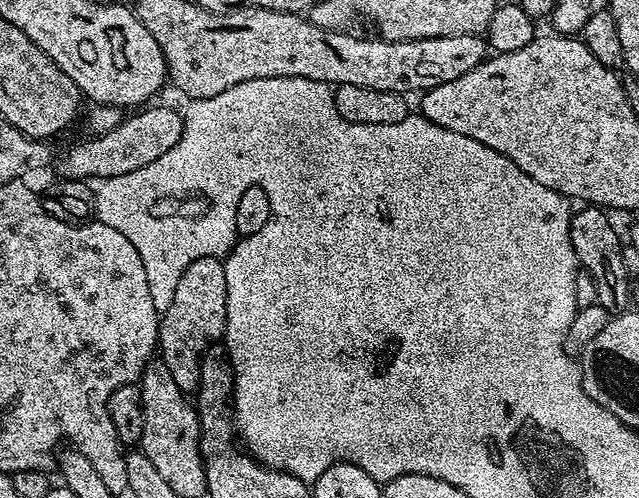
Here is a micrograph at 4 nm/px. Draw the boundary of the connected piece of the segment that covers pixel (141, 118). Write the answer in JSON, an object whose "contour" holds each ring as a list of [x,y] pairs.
{"contour":[[[157,104],[127,115],[115,128],[90,138],[94,140],[82,140],[72,145],[62,156],[61,175],[67,180],[101,182],[120,174],[132,174],[132,170],[140,170],[140,166],[148,166],[148,162],[156,162],[156,158],[168,154],[168,150],[180,142],[184,116],[179,109],[177,112]]]}

